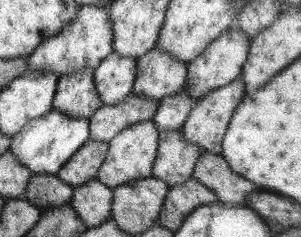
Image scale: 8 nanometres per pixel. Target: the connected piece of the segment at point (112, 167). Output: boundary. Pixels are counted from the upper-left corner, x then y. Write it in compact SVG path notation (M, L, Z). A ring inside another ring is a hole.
M151 120L136 122L124 128L108 141L107 151L102 164L98 167L96 179L112 190L120 184L150 177L152 163L156 158L158 136L158 129Z

